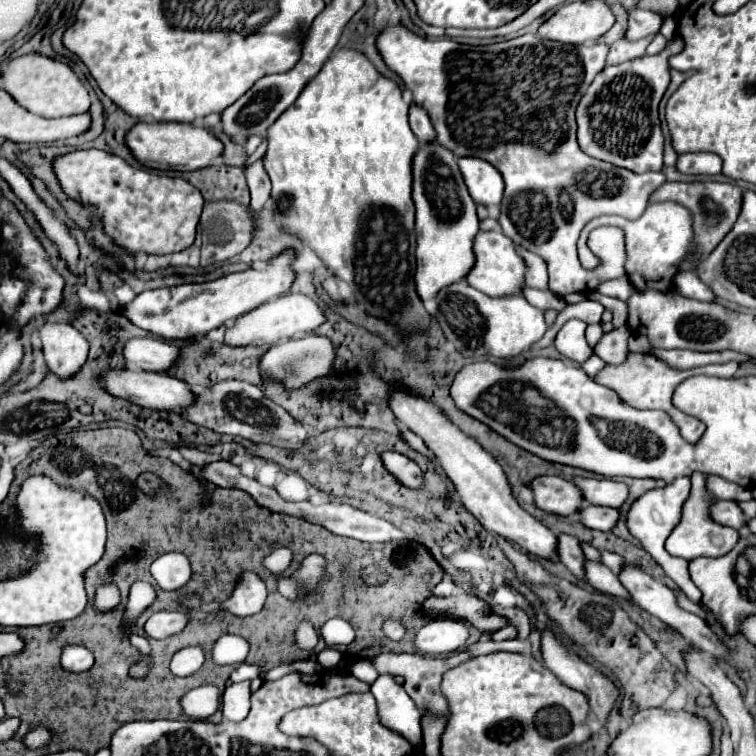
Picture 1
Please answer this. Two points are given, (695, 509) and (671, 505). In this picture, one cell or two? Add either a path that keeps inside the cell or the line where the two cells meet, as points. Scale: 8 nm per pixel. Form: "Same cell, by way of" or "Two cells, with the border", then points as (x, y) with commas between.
Two cells, with the border (688, 562), (686, 559), (669, 555), (665, 549), (665, 541), (671, 535), (672, 530), (681, 522), (683, 507), (686, 505), (691, 492), (689, 478)

